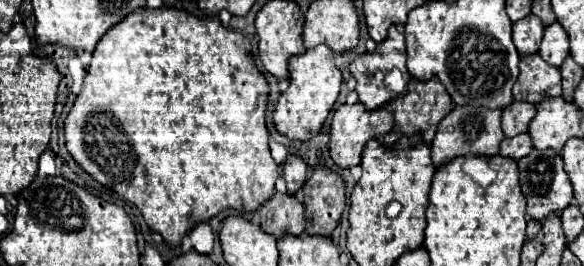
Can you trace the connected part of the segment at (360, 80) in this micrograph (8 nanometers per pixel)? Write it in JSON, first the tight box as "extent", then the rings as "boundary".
{"extent":[350,45,406,109],"boundary":[[[382,45],[372,53],[358,55],[352,65],[350,73],[356,79],[356,91],[360,101],[366,109],[378,109],[386,101],[394,97],[394,93],[384,83],[384,77],[396,67],[406,73],[406,51],[384,51]]]}

